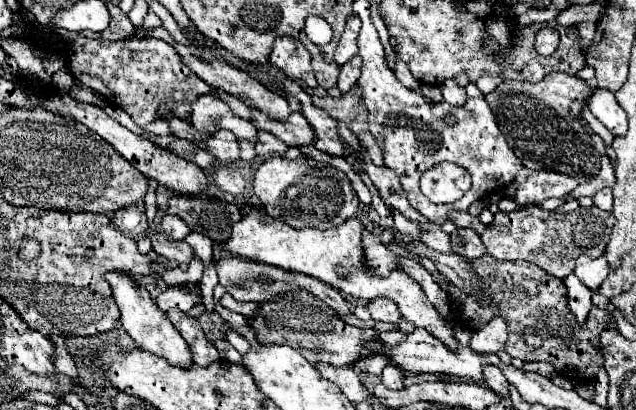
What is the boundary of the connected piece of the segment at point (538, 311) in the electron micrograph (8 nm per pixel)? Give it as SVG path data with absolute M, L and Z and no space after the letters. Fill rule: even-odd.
M485 253L479 259L473 259L471 267L477 279L481 281L483 295L491 299L491 305L483 305L477 295L463 293L459 287L449 283L449 279L443 277L443 281L447 283L447 293L459 299L457 321L461 327L469 331L481 329L491 317L499 315L509 325L509 341L505 345L505 351L511 357L517 357L521 361L545 361L553 365L561 377L575 383L591 383L595 379L595 375L603 369L599 333L609 325L609 313L605 309L591 307L587 321L583 325L577 323L569 309L565 283L527 261L499 261ZM529 327L533 327L537 335L543 339L543 345L539 349L529 347L523 339Z

